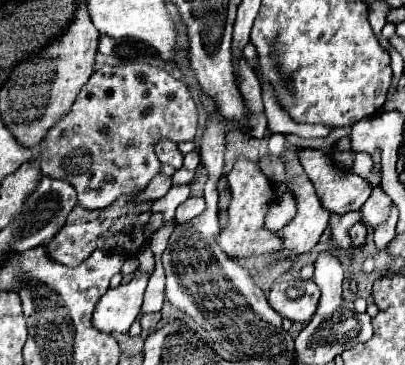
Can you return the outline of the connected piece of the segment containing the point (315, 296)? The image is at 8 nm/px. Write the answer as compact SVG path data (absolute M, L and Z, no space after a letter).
M302 278L274 284L268 296L268 302L272 304L272 308L282 318L290 318L292 322L312 320L318 308L318 300L320 300L320 288L316 286L316 282L302 280Z

